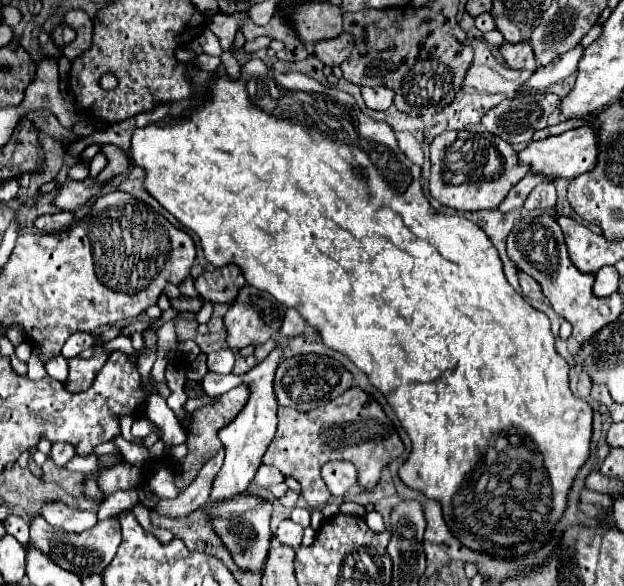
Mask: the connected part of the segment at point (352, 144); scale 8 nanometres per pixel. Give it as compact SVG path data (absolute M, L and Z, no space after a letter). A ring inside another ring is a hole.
M251 58L241 66L237 78L229 78L227 74L219 74L209 82L209 96L203 104L193 104L187 108L185 116L165 118L145 128L137 128L131 138L131 146L125 152L131 166L139 166L145 170L143 188L167 210L171 212L185 228L193 230L201 246L205 250L205 258L221 268L225 264L237 264L247 284L257 290L267 290L273 298L277 298L283 306L305 310L305 320L311 324L323 338L331 350L347 356L361 372L367 374L371 386L375 386L397 412L397 418L411 438L411 454L399 468L399 478L405 486L423 492L427 498L435 498L443 508L445 522L455 522L451 518L451 502L455 502L455 494L467 482L471 482L473 472L479 468L479 462L485 460L487 448L495 444L499 436L509 436L509 432L517 432L521 438L531 440L537 450L543 454L543 466L551 480L553 488L553 518L555 524L561 520L567 510L569 490L577 472L589 458L589 444L593 434L593 410L585 400L579 400L569 390L569 364L555 350L555 336L549 328L549 318L535 310L531 304L517 294L511 284L505 280L503 264L499 254L487 234L483 230L461 218L461 216L445 216L431 208L423 190L421 190L421 168L415 166L397 146L395 134L391 126L385 122L375 122L365 116L355 100L337 90L335 86L325 86L315 82L305 74L273 74L263 60Z

